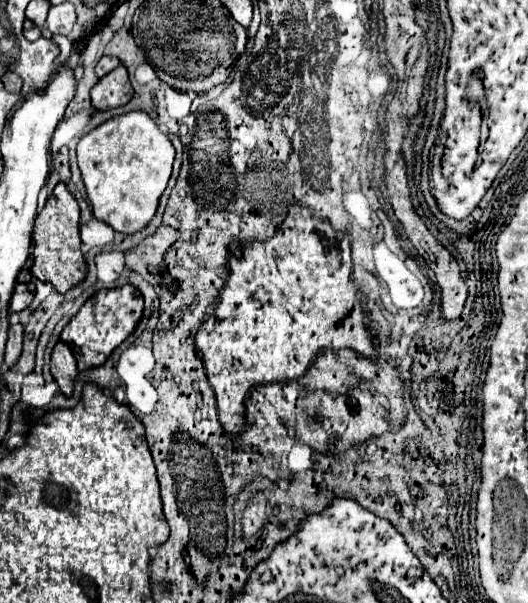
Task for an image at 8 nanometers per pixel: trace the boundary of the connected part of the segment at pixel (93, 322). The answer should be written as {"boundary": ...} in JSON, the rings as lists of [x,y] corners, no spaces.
{"boundary":[[[133,285],[99,291],[69,321],[69,325],[61,333],[61,341],[69,345],[71,353],[77,359],[79,371],[87,371],[103,365],[109,359],[109,355],[137,329],[141,317],[143,317],[143,297]]]}

